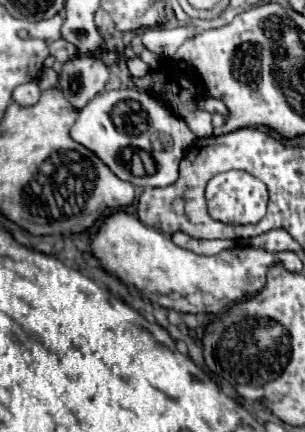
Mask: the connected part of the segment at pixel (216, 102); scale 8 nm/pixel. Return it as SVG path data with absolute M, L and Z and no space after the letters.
M206 97L206 99L200 99L200 101L198 101L198 105L200 105L202 109L206 109L206 111L210 111L210 113L230 115L228 107L226 107L226 105L224 105L224 101L220 101L220 99L210 99L210 97Z

